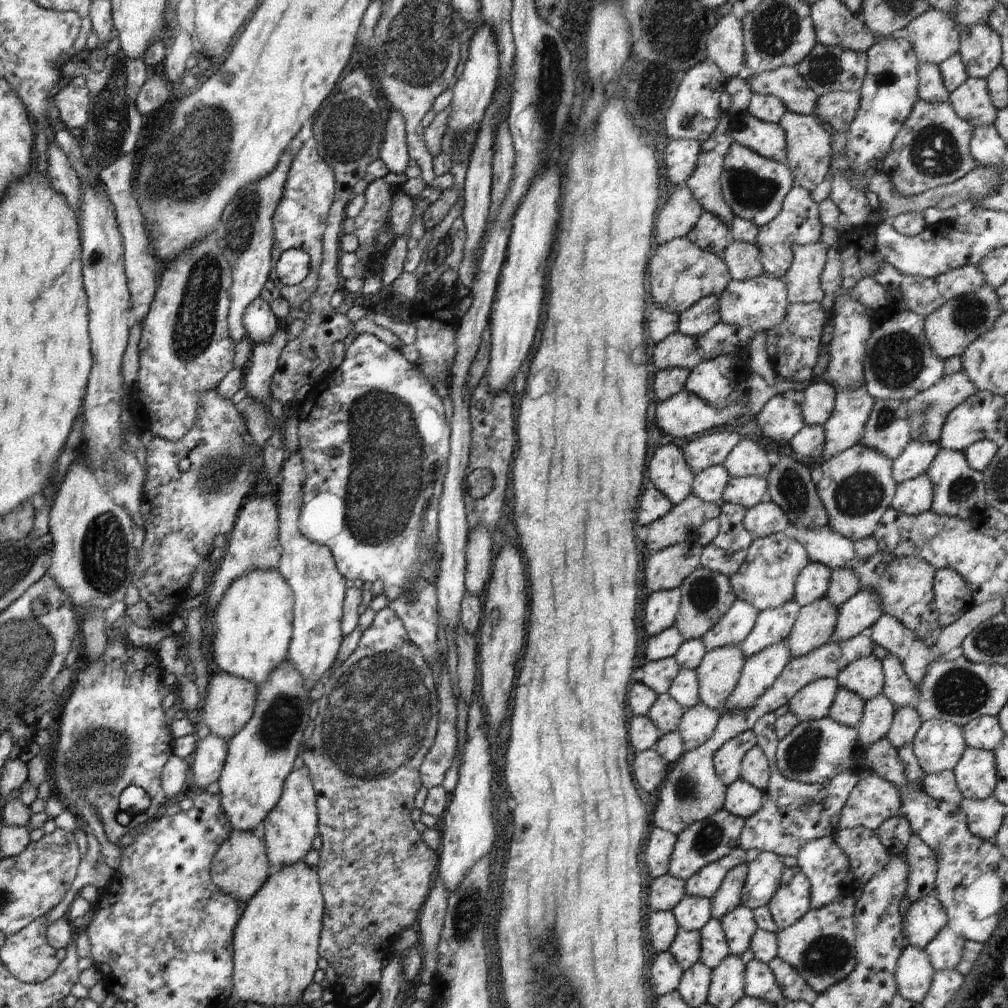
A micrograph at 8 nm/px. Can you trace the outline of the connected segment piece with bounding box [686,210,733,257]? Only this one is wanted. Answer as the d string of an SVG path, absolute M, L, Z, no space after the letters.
M706 210L702 211L700 220L687 234L686 238L692 244L696 244L698 248L721 257L728 244L733 240L730 228L722 220L718 220L714 214L706 212Z

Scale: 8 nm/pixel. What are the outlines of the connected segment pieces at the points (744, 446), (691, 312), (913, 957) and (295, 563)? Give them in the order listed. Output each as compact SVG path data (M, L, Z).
M742 439L736 444L723 465L732 478L765 477L771 469L767 453L751 439Z
M710 295L698 300L694 306L679 314L678 332L686 336L706 334L710 328L723 322L720 316L719 297Z
M906 947L900 954L894 970L897 993L913 1003L921 1003L932 984L932 962L924 950Z
M300 450L288 453L280 475L283 480L282 483L280 482L277 506L282 558L279 560L277 570L284 576L284 580L294 592L293 632L287 660L306 680L307 689L311 689L336 662L340 644L344 639L341 620L347 592L347 578L338 572L331 550L302 536L297 526L302 506L302 484L306 478L304 458Z

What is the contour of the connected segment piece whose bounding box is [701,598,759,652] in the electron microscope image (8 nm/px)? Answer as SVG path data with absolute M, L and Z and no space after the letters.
M736 599L730 606L730 610L724 613L712 630L709 630L702 639L706 652L714 648L724 648L725 646L739 646L743 640L752 632L756 626L758 610L744 602Z

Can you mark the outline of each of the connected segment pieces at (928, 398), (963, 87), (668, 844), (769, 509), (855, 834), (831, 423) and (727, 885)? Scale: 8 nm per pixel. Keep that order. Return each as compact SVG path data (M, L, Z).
M960 370L951 374L950 376L943 376L934 386L927 388L925 391L920 392L910 398L906 403L902 401L904 406L908 409L908 422L910 422L910 436L914 442L940 442L940 434L942 434L942 427L944 421L949 412L952 412L953 408L956 408L959 404L962 404L964 400L968 400L969 396L976 394L979 390L968 380L966 372Z
M968 77L949 93L949 101L954 112L973 127L992 126L996 120L998 109L992 104L985 78Z
M654 828L648 836L644 862L652 879L666 876L677 836L661 828Z
M770 499L746 509L744 528L753 538L772 536L773 534L786 534L792 527L782 508Z
M858 826L839 829L834 832L834 842L848 856L849 871L858 885L866 884L874 876L878 876L892 858L888 849L870 828Z
M864 386L858 390L835 388L835 392L832 416L823 424L826 440L821 456L826 461L859 443L875 403Z
M746 863L736 866L726 874L718 892L710 899L712 902L712 918L720 920L726 914L741 904L742 888L747 876L748 865Z

